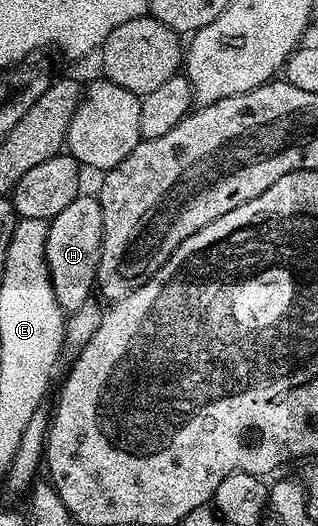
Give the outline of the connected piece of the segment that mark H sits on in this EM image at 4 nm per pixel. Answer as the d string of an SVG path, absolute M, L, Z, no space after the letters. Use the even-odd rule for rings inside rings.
M81 194L62 210L53 220L48 221L46 234L46 262L54 286L56 301L65 313L71 314L89 303L91 292L96 288L98 258L102 250L102 206L95 195Z

